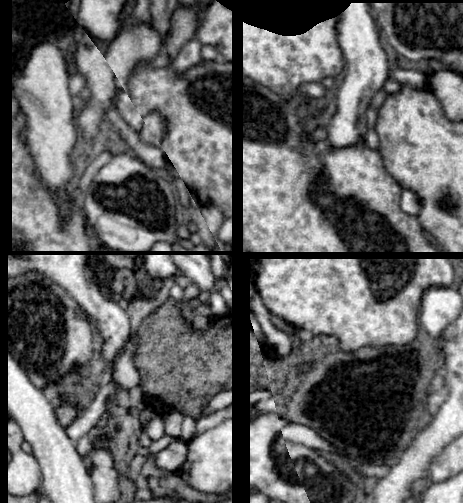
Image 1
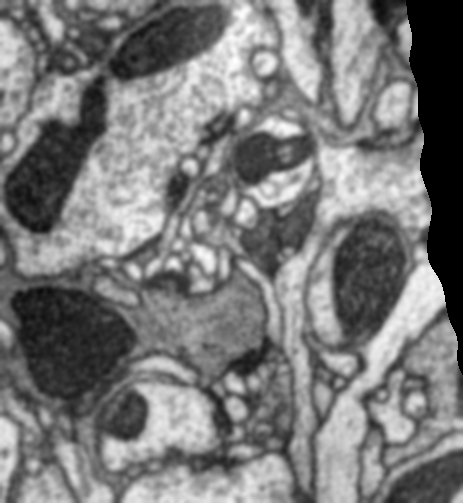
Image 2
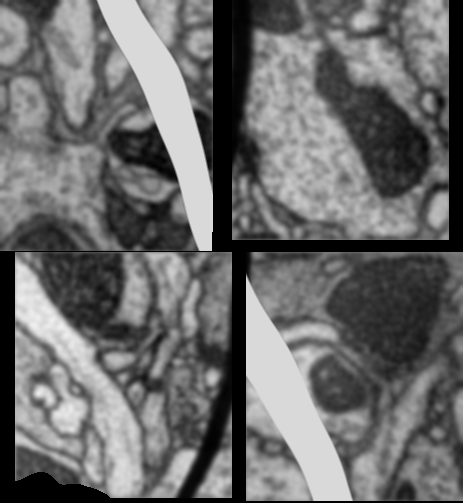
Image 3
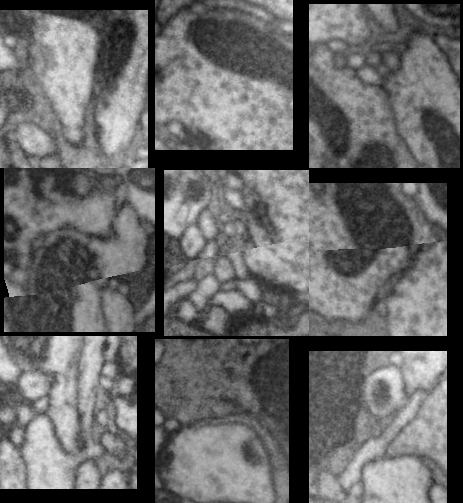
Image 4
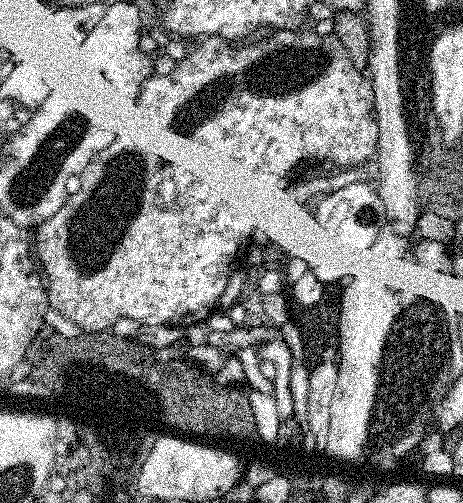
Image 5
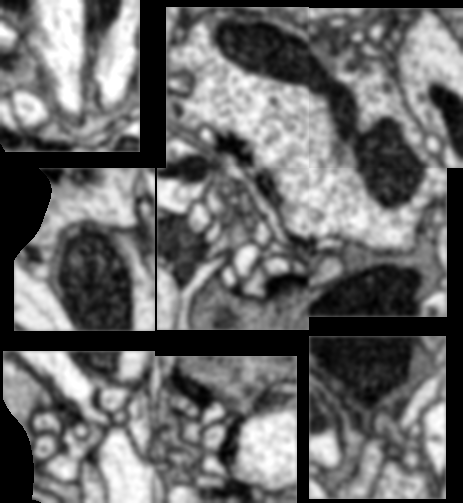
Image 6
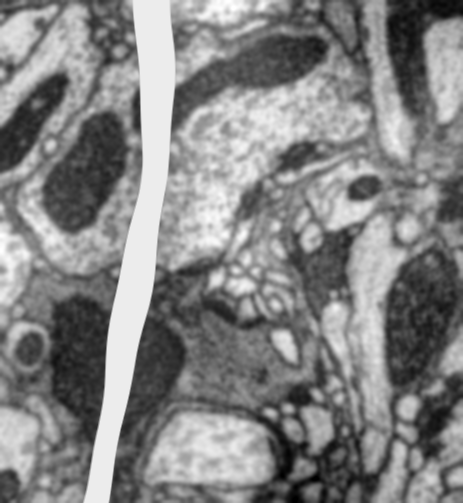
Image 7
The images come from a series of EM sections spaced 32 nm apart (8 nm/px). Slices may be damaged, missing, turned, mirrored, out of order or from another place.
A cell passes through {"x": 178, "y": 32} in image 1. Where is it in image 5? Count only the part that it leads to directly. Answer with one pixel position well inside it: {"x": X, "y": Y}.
{"x": 354, "y": 31}

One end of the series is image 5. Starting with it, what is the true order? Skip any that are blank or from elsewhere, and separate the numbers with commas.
5, 7, 4, 6, 2, 3, 1

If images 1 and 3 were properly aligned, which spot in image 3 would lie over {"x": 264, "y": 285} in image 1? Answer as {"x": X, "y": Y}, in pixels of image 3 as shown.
{"x": 265, "y": 175}

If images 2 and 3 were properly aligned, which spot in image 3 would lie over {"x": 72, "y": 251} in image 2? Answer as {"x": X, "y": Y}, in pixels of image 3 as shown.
{"x": 358, "y": 214}

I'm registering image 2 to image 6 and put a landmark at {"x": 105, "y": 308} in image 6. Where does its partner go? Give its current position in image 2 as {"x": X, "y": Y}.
{"x": 360, "y": 294}

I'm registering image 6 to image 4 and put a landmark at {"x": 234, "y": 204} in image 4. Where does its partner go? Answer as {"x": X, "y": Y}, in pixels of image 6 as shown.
{"x": 236, "y": 176}

